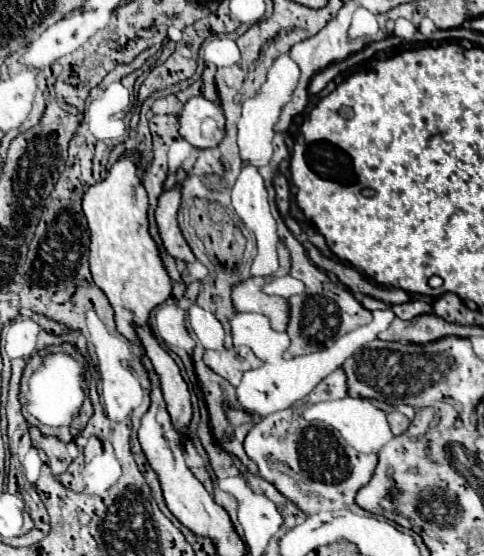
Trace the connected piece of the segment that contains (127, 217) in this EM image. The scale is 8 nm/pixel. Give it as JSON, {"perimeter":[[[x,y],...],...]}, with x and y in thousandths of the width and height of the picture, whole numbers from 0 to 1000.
{"perimeter":[[[264,273],[260,281],[252,281],[223,306],[223,320],[186,335],[174,349],[174,360],[169,360],[169,374],[174,374],[174,385],[182,392],[182,406],[186,406],[186,421],[190,421],[190,435],[186,435],[186,489],[190,489],[190,500],[215,522],[227,547],[236,550],[244,597],[256,601],[273,619],[289,619],[285,604],[273,590],[273,579],[302,583],[310,558],[318,550],[335,547],[339,540],[347,540],[351,522],[355,522],[355,507],[351,507],[351,500],[347,500],[347,493],[335,478],[322,435],[306,421],[306,392],[302,392],[306,356],[302,356],[302,342],[293,335],[285,306],[281,306],[281,281],[285,281],[281,273]]]}

